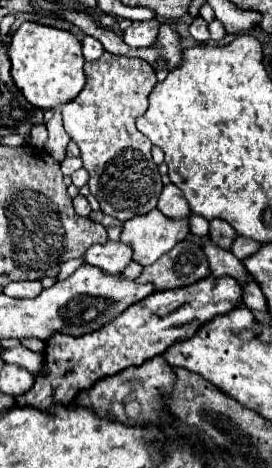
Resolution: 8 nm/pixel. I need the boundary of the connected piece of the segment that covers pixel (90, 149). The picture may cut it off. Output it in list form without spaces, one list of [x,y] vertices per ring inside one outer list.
[[[104,52],[100,60],[84,64],[84,90],[62,106],[64,128],[78,144],[82,166],[88,170],[90,194],[100,202],[100,210],[122,222],[148,214],[156,208],[162,192],[158,166],[152,162],[150,140],[138,132],[136,120],[148,108],[148,96],[154,90],[156,74],[140,58],[114,56]]]

